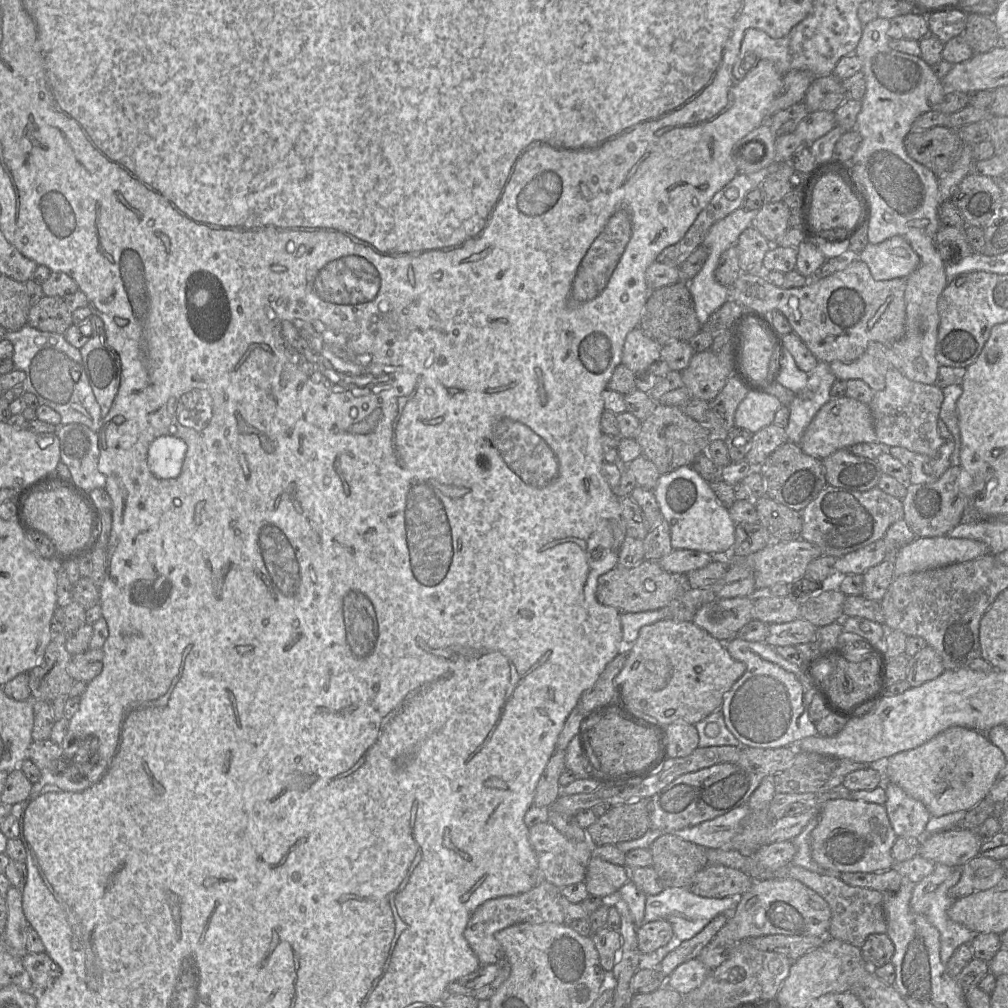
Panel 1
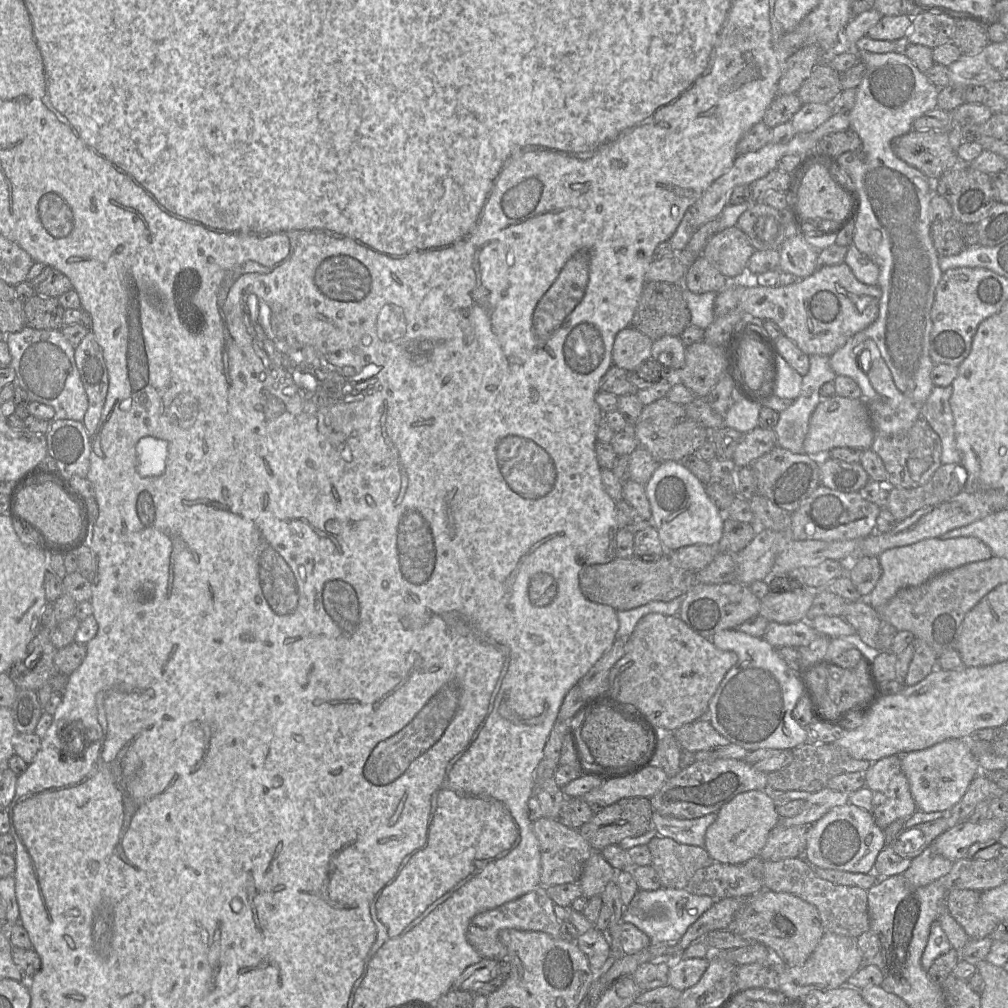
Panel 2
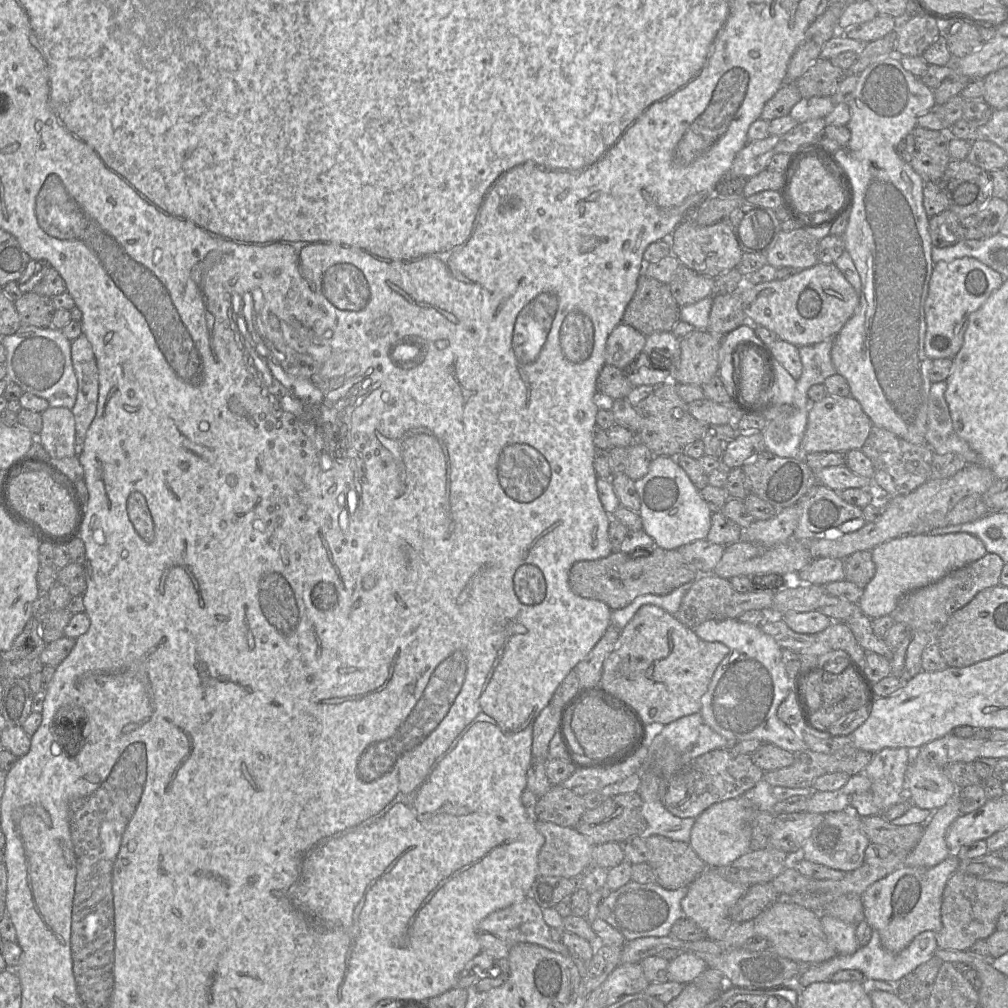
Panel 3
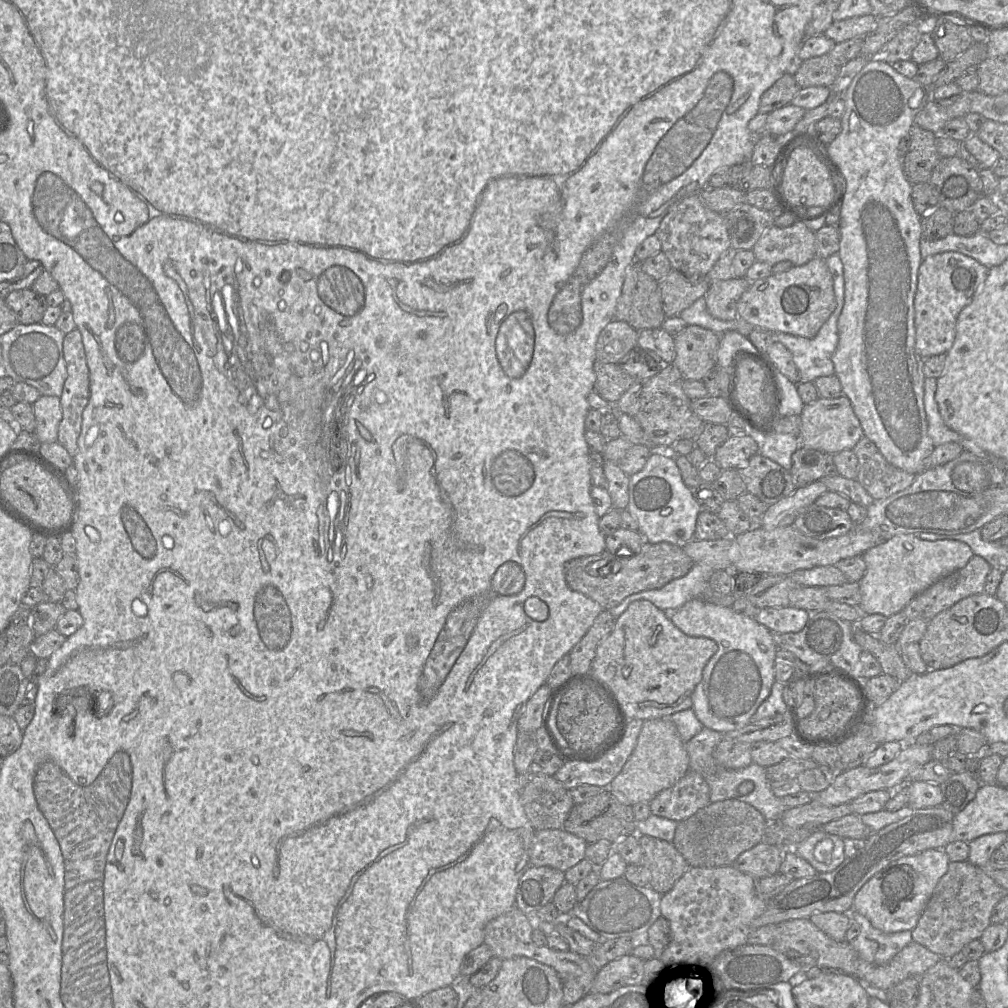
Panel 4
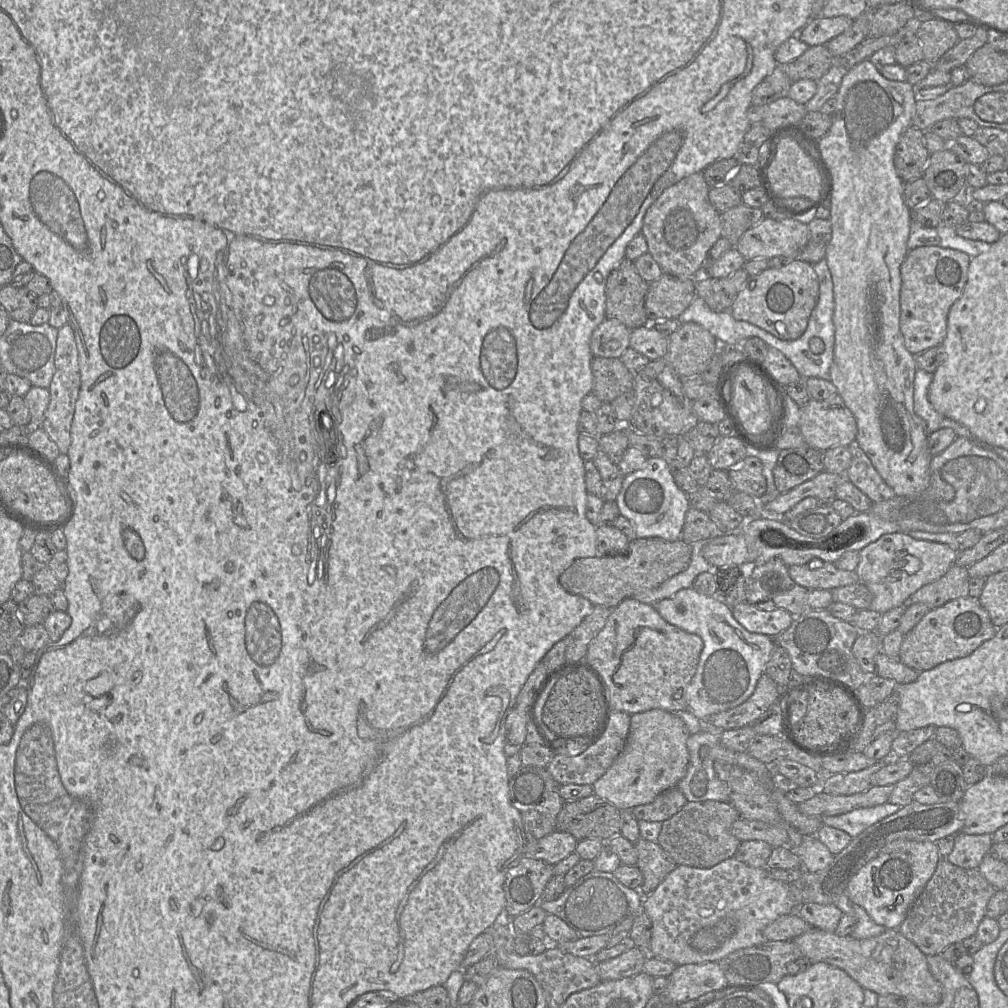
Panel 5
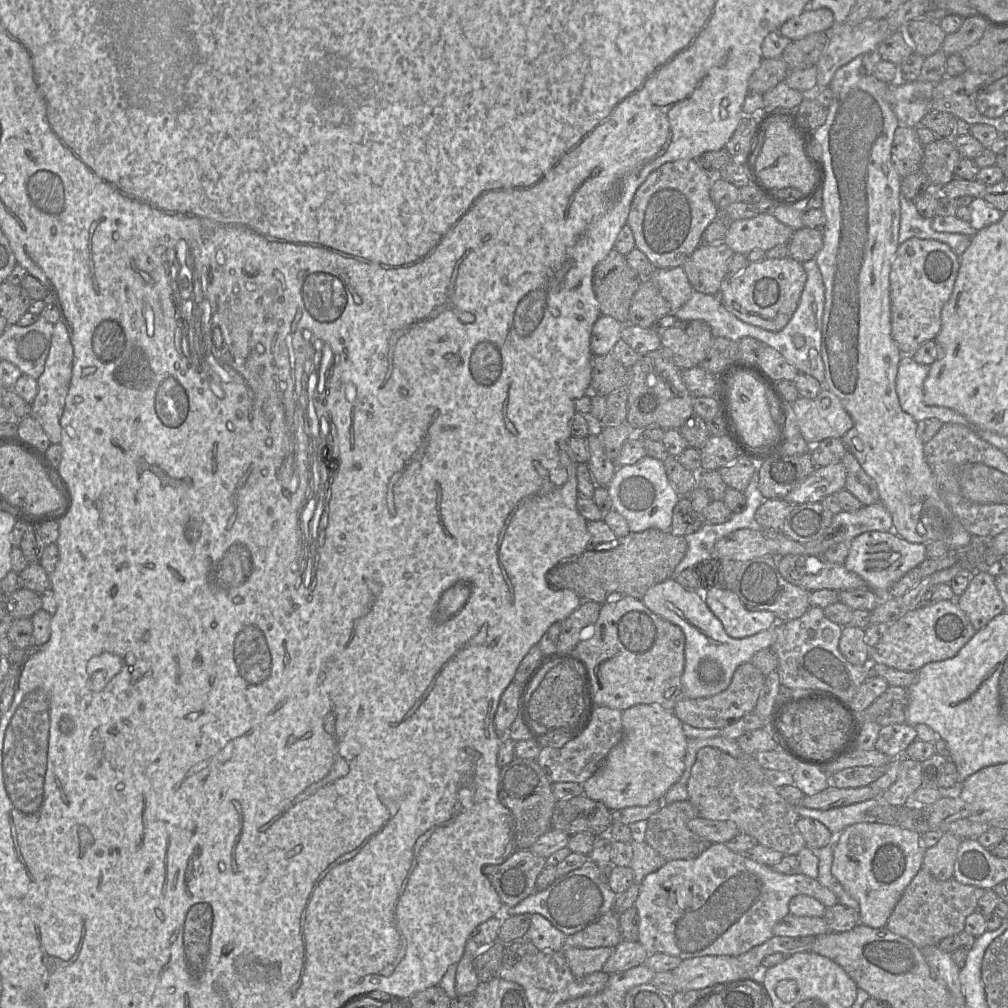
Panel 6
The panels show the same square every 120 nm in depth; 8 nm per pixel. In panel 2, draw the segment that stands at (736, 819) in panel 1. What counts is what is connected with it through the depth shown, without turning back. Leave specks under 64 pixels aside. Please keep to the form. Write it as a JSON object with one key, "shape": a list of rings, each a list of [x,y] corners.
{"shape":[[[653,812],[652,821],[658,836],[671,838],[677,843],[704,847],[707,828],[716,820],[717,813],[705,815],[696,819],[677,819]]]}

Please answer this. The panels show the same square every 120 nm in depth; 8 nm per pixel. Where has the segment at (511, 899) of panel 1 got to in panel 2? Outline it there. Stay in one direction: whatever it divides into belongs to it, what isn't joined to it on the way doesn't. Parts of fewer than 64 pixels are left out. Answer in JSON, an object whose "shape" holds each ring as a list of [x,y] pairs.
{"shape":[[[540,885],[513,901],[477,914],[470,921],[466,938],[481,958],[492,959],[497,962],[503,961],[507,957],[507,948],[498,937],[502,930],[536,931],[546,933],[553,938],[560,938],[560,925],[563,921],[556,917],[554,905],[546,893],[546,888]]]}

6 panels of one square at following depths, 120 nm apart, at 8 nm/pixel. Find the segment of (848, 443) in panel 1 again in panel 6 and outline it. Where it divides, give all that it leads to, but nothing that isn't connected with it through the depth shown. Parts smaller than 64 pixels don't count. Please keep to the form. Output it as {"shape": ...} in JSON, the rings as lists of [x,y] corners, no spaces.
{"shape":[[[827,389],[814,399],[799,397],[792,403],[800,435],[809,445],[826,438],[842,437],[853,427],[853,421],[841,400]]]}

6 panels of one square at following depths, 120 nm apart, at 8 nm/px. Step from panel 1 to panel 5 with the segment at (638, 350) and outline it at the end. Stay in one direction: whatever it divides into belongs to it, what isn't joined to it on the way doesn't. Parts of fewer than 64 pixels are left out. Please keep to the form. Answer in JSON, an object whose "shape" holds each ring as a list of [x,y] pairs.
{"shape":[[[605,319],[595,328],[590,348],[595,357],[620,358],[629,347],[631,330],[618,320]]]}

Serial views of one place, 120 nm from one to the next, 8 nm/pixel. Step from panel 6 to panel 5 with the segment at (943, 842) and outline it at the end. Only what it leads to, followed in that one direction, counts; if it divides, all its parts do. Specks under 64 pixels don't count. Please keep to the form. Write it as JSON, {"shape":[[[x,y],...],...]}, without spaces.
{"shape":[[[959,832],[954,836],[954,847],[946,860],[964,869],[977,869],[992,846],[989,834],[969,835]]]}

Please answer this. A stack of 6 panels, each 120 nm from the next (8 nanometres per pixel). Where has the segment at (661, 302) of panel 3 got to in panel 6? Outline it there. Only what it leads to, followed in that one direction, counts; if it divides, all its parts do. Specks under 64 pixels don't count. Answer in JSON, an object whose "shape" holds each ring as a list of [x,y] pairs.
{"shape":[[[612,250],[594,269],[593,289],[601,315],[611,316],[621,324],[628,324],[629,309],[634,294],[638,291],[641,280],[629,267],[626,258]]]}

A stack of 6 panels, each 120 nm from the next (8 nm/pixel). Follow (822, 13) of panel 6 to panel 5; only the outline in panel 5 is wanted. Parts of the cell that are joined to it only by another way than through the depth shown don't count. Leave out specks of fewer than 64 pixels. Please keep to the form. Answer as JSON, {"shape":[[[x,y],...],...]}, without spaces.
{"shape":[[[846,16],[813,17],[796,36],[808,46],[825,45],[846,31],[852,23],[853,20]]]}

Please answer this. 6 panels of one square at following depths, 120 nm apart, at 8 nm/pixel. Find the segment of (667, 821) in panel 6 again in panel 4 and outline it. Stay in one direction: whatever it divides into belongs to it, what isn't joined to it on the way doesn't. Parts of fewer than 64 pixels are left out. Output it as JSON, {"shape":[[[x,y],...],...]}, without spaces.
{"shape":[[[737,799],[711,802],[694,815],[677,823],[673,846],[690,867],[729,866],[737,857],[763,841],[767,820],[751,805]]]}

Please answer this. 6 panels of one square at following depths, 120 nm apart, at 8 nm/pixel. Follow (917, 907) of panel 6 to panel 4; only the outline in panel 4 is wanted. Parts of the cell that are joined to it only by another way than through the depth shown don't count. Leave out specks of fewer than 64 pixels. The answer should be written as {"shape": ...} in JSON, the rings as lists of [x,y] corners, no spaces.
{"shape":[[[967,861],[949,862],[947,872],[938,881],[917,925],[911,930],[912,941],[941,958],[960,952],[975,939],[980,939],[991,924],[991,912],[1007,893],[980,867]]]}

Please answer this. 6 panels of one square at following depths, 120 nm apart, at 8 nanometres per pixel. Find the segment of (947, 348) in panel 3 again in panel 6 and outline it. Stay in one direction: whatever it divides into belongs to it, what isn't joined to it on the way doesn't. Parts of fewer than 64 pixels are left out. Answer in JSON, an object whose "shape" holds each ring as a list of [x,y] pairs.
{"shape":[[[911,238],[896,251],[889,275],[891,297],[892,337],[903,355],[912,355],[921,345],[935,340],[941,329],[941,312],[949,300],[959,272],[960,257],[945,243],[936,240]]]}

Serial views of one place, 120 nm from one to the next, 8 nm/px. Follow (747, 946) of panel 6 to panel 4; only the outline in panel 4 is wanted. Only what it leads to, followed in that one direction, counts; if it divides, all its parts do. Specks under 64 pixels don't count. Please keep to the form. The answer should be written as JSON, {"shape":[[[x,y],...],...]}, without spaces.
{"shape":[[[733,865],[715,868],[689,867],[660,902],[661,916],[670,926],[670,941],[659,954],[672,976],[708,969],[721,952],[747,944],[750,923],[761,915],[767,901],[756,894],[756,880]]]}

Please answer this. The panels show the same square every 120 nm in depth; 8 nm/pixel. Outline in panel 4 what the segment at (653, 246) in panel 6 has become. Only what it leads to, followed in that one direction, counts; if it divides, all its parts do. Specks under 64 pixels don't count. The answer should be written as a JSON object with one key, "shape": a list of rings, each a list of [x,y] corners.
{"shape":[[[701,193],[690,195],[673,205],[654,234],[661,243],[661,251],[673,270],[689,276],[707,276],[721,255],[731,248],[725,216],[705,206]]]}

